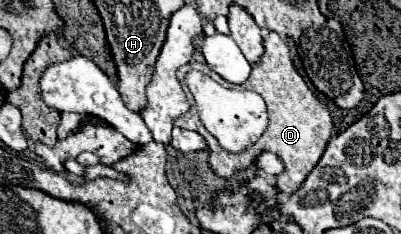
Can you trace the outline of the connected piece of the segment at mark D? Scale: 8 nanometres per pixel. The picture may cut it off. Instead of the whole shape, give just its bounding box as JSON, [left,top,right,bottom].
[175,32,333,192]

